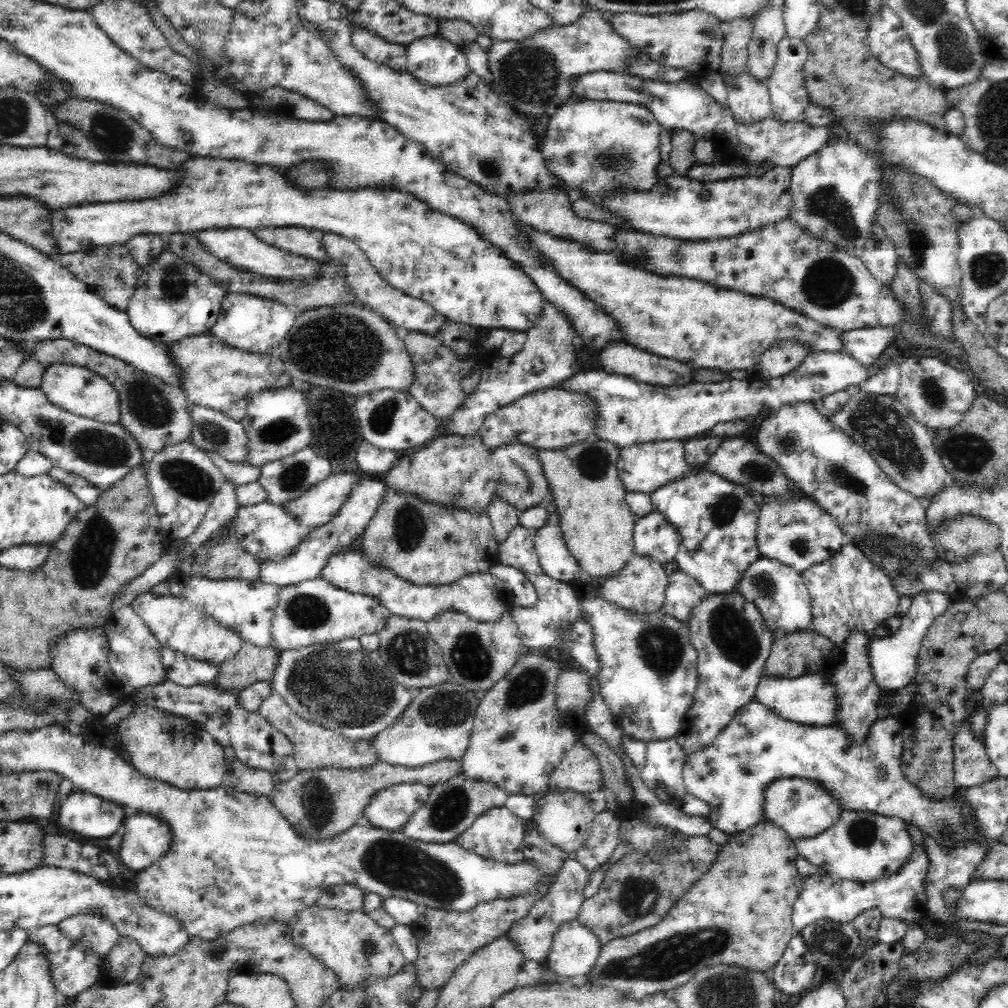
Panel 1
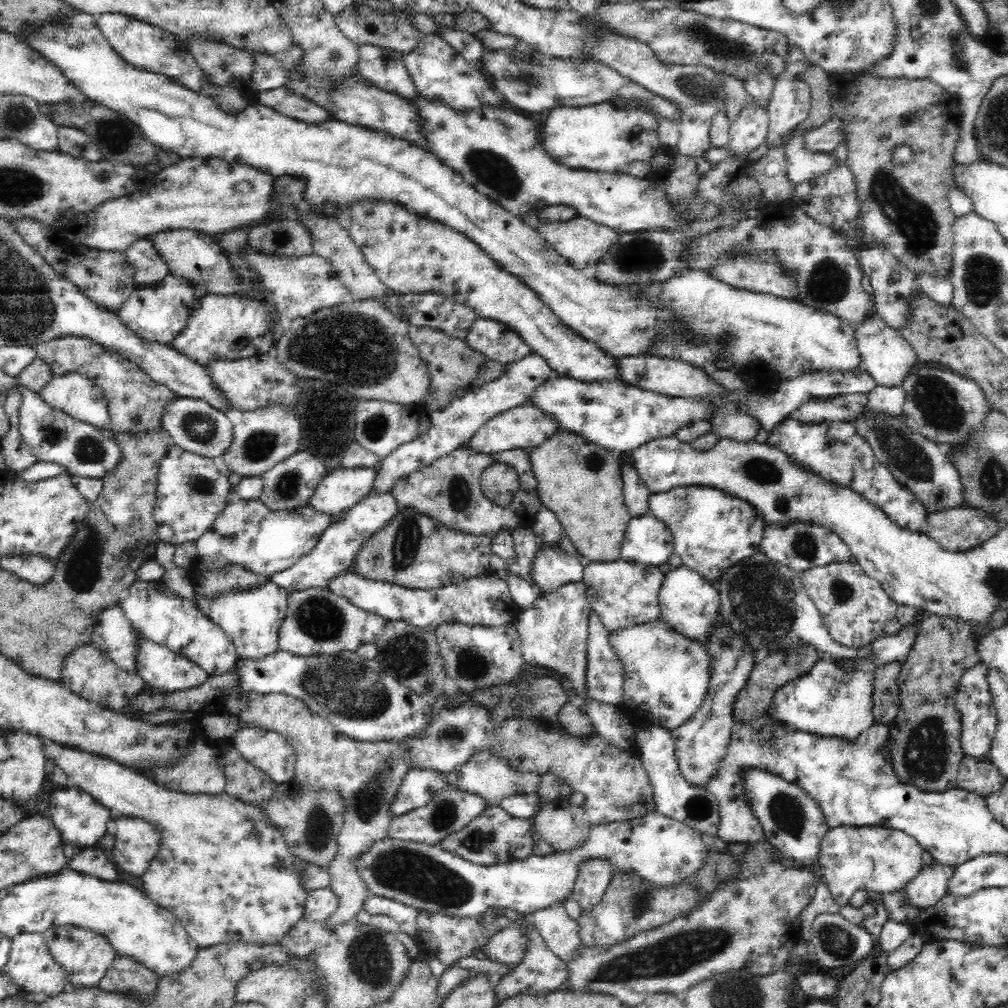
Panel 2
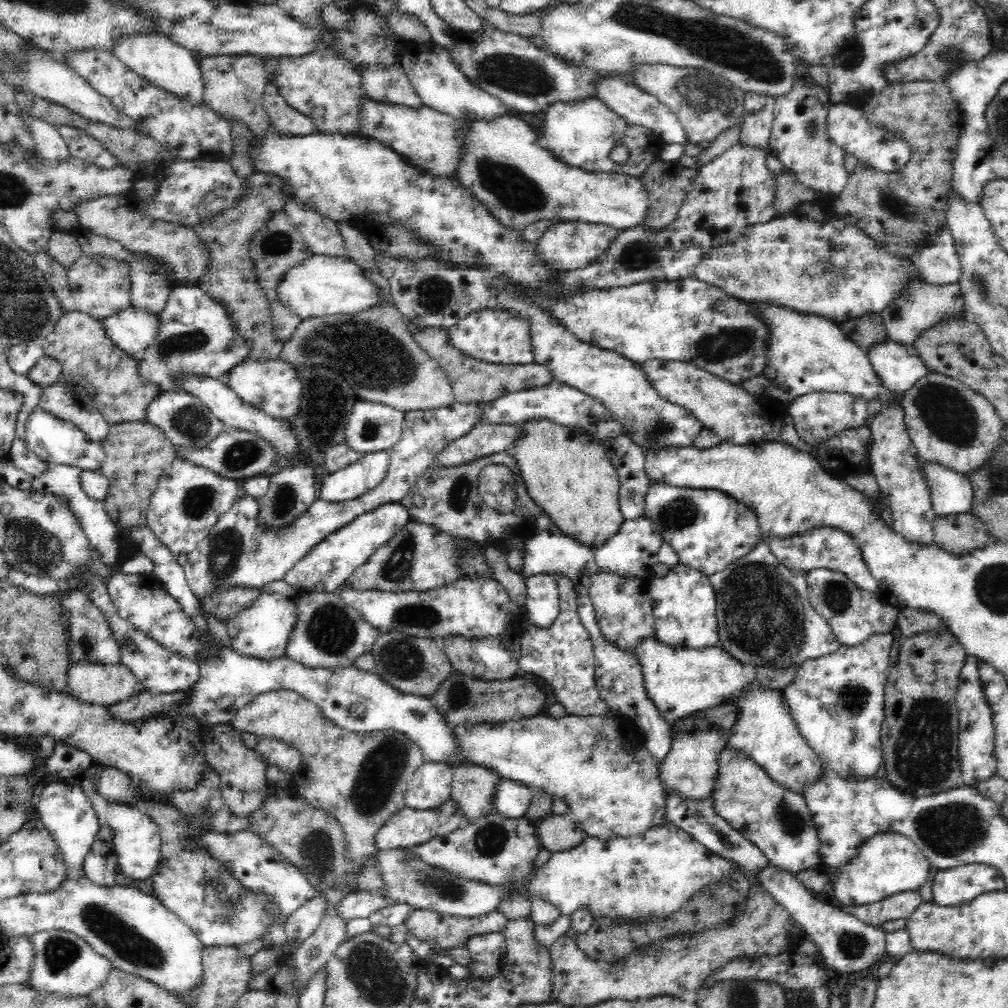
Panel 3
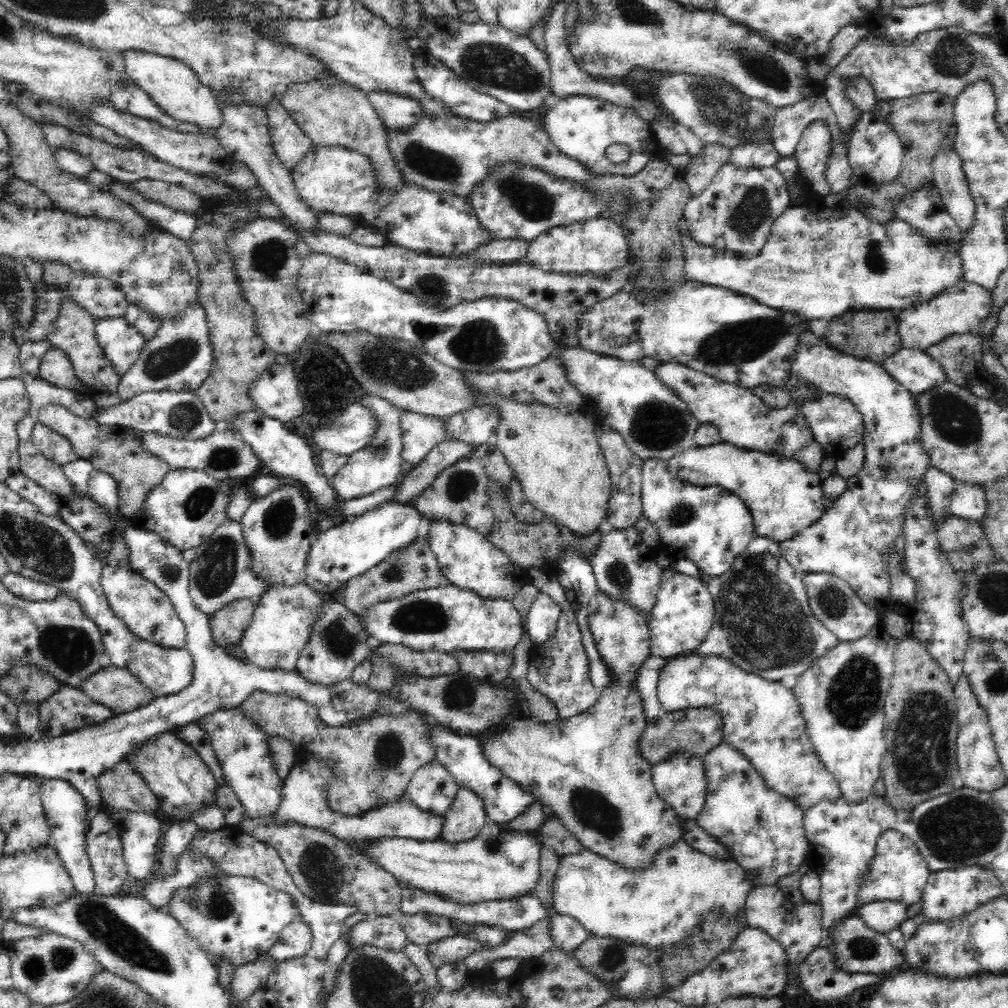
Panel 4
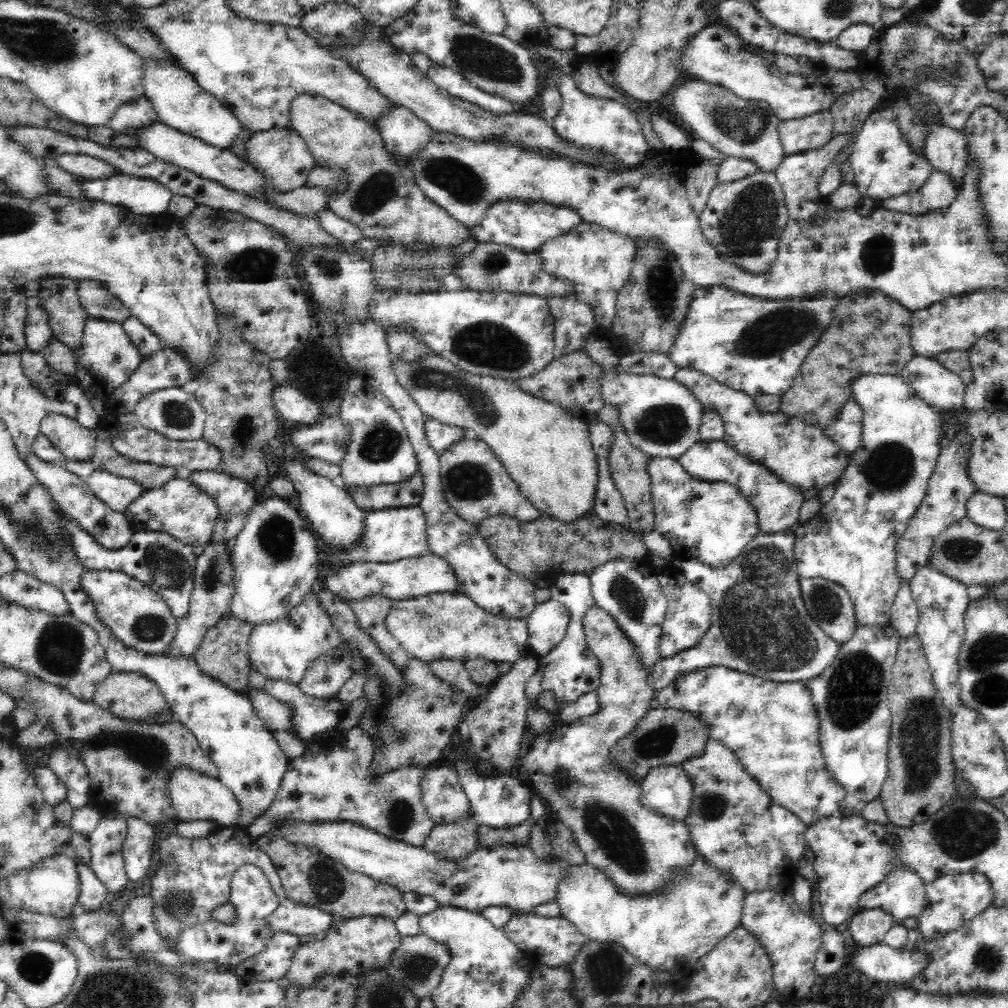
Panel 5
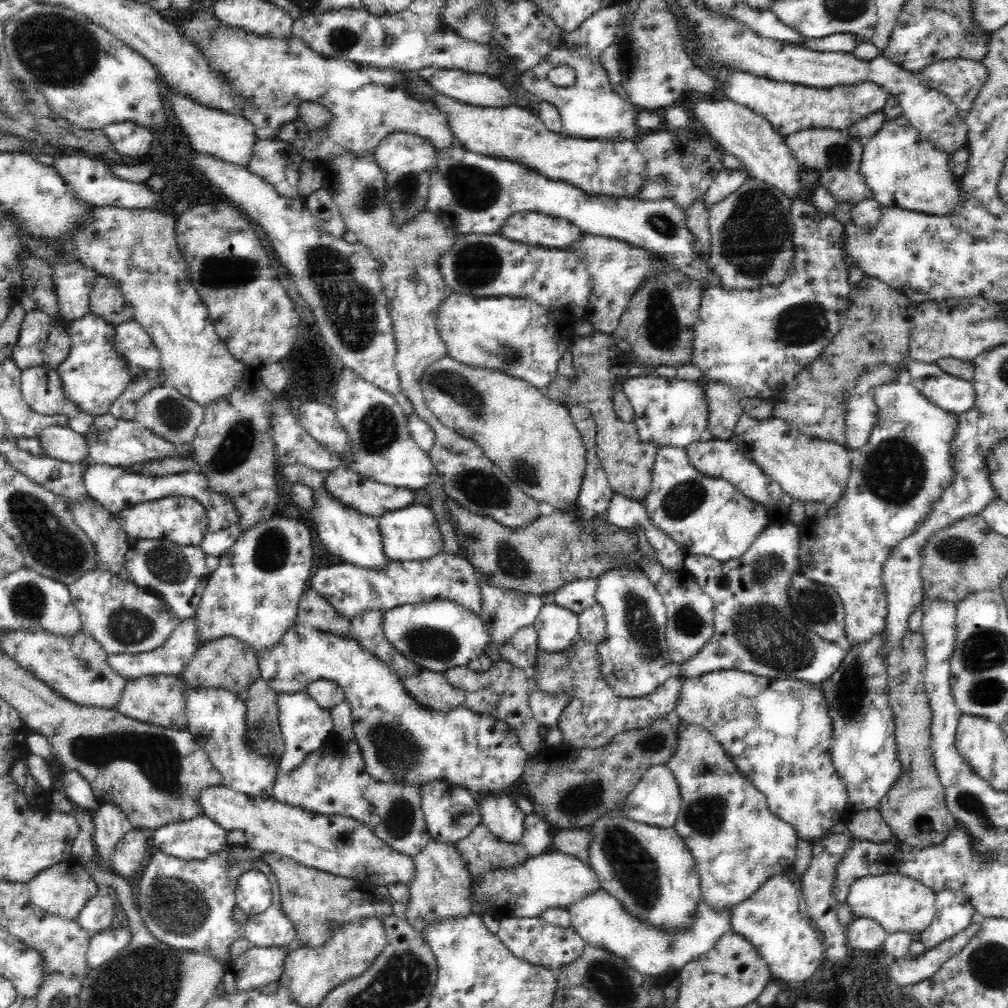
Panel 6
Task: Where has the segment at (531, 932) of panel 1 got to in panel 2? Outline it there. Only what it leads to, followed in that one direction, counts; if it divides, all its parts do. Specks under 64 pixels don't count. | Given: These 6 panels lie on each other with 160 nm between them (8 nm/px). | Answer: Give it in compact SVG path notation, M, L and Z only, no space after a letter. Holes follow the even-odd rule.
M518 920L503 928L500 932L492 934L481 951L484 953L484 958L510 966L516 965L522 960L526 944L528 944L528 941L526 941L526 937L520 929Z

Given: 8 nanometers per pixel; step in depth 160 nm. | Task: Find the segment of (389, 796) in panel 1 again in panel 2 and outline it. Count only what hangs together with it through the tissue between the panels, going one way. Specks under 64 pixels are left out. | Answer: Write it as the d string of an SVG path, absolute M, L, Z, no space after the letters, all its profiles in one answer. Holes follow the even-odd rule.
M430 768L410 769L392 801L391 815L400 816L410 810L426 806L437 792L448 786L446 773Z

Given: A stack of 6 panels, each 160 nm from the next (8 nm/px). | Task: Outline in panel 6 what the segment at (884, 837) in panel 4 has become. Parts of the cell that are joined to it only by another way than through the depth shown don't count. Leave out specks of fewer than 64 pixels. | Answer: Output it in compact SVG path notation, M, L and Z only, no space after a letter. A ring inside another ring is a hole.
M887 873L880 879L869 879L862 876L852 881L846 892L846 903L851 908L853 918L866 917L882 925L886 936L894 933L921 933L932 922L937 908L936 893L921 882L910 877Z

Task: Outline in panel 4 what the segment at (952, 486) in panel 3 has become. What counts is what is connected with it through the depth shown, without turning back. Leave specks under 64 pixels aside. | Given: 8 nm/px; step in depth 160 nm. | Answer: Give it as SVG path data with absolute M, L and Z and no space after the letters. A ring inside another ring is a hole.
M957 482L950 499L950 515L972 522L984 522L988 514L988 499L984 487Z

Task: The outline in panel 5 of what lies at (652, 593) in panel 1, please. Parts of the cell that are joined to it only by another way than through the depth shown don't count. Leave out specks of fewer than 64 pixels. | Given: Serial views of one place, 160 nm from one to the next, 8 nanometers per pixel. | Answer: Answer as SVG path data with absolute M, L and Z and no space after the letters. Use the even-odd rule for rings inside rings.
M595 604L582 616L582 626L586 643L601 663L600 684L597 688L599 711L591 717L578 719L572 724L554 726L549 732L539 734L532 742L528 752L522 756L520 770L526 772L528 780L536 794L548 800L550 810L557 814L576 837L580 850L585 854L585 862L602 871L614 887L626 895L659 895L663 893L682 873L685 873L698 858L696 849L690 838L690 831L684 821L668 819L654 813L640 804L639 782L627 776L620 769L612 767L610 748L626 736L634 724L640 721L650 710L650 698L656 695L648 686L648 675L640 667L640 655L634 644L624 635L624 632L608 615ZM568 776L565 787L560 787L557 780L551 777Z

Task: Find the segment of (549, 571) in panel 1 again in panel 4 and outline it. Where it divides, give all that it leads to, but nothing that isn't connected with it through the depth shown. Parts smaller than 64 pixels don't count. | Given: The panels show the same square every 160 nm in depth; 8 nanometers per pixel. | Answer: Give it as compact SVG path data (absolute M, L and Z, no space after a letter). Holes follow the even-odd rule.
M538 593L524 618L526 633L533 647L542 646L556 636L561 614L561 606L555 600L547 594Z

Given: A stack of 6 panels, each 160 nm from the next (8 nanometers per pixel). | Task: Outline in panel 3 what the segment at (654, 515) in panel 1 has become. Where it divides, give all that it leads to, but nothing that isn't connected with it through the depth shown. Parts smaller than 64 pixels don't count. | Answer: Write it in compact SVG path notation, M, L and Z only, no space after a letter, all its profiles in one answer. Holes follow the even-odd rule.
M646 518L624 521L620 529L604 545L597 547L594 553L596 565L603 572L616 574L619 578L642 579L649 584L652 582L652 568L658 563L658 548L662 545L662 536L656 532L654 524Z

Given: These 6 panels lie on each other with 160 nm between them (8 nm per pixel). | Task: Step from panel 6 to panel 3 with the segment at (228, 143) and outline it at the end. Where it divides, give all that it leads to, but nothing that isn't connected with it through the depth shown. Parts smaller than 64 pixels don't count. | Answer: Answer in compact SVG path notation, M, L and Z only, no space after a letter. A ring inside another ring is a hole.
M150 34L150 36L122 37L116 46L114 55L133 73L139 74L151 86L172 94L180 101L188 101L190 105L202 105L204 100L205 85L203 74L195 57L184 46L179 46L169 40L169 37Z

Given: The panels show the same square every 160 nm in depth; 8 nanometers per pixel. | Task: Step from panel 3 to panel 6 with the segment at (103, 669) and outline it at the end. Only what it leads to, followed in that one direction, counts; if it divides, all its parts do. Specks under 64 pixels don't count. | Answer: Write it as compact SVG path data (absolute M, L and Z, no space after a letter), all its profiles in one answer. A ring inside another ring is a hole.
M179 674L140 677L127 681L123 695L115 706L128 718L175 731L189 730L185 715L185 684Z

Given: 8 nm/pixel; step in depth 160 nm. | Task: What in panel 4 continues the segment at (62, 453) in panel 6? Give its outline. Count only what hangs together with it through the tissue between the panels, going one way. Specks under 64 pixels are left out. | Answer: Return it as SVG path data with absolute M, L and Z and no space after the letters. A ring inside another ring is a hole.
M47 404L39 410L39 421L66 438L79 459L89 460L92 456L98 439L96 419L80 418L63 406Z

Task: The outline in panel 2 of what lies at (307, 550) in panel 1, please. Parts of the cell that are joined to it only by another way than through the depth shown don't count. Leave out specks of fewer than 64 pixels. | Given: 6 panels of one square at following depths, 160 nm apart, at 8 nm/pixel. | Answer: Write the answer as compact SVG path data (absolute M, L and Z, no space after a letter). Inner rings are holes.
M371 491L371 494L361 501L345 512L340 522L336 522L328 530L324 530L319 544L304 558L300 558L300 561L290 566L288 570L278 572L268 580L275 582L280 588L286 589L291 595L294 591L309 588L329 588L332 579L352 570L358 551L376 532L380 532L382 528L388 526L400 511L397 500L391 494L375 494L374 491Z

